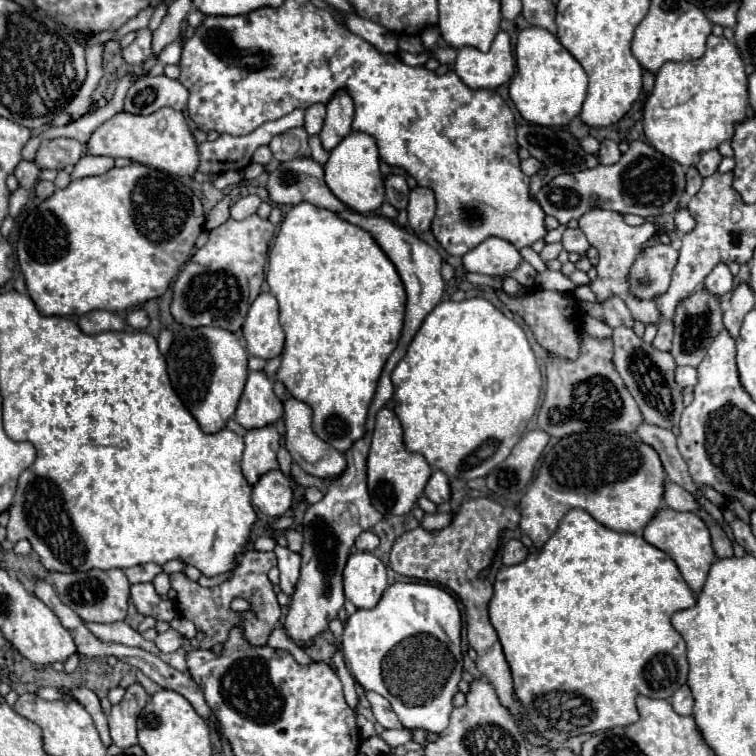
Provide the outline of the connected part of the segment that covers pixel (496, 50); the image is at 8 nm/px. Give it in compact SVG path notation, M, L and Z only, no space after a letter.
M498 32L490 50L484 54L476 48L460 48L454 64L454 72L472 90L498 88L514 76L514 56L510 48L510 36Z

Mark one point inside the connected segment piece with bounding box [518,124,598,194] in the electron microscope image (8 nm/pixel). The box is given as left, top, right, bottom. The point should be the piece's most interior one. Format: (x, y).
(558, 151)

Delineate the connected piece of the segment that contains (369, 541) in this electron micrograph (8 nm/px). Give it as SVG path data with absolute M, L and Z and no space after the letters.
M362 532L362 534L356 538L356 550L360 550L360 552L372 552L378 544L380 544L380 540L378 540L378 536L372 534L372 532Z

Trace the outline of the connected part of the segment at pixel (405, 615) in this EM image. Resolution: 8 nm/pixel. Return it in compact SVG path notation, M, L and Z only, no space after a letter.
M396 582L388 586L382 600L372 610L356 610L342 634L342 652L350 664L350 672L364 690L374 690L384 696L404 728L420 728L440 734L450 722L450 712L454 708L452 698L458 692L458 682L464 672L464 658L460 650L462 636L462 614L458 602L450 592L434 584L422 582Z

